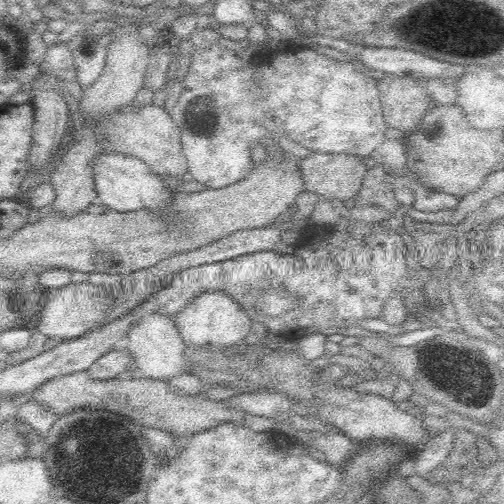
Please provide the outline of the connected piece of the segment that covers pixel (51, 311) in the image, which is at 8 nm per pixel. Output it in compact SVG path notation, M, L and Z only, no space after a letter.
M68 284L60 290L43 291L42 295L46 296L46 302L43 301L35 320L35 332L44 335L48 338L60 338L60 342L70 342L86 336L92 327L97 328L98 322L106 318L108 314L108 304L106 298L98 296L98 288L96 286L76 286L76 284Z

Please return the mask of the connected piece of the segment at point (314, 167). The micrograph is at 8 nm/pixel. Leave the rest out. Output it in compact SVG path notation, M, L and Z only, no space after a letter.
M310 152L304 159L300 160L300 171L304 175L304 191L318 193L320 198L338 200L344 204L354 201L361 189L366 164L363 158L348 153L326 154L323 152Z

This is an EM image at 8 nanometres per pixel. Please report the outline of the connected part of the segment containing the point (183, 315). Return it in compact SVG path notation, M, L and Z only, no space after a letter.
M204 291L186 303L186 306L174 316L176 327L186 346L203 347L230 347L239 343L246 334L256 330L248 311L237 303L232 296L224 291Z

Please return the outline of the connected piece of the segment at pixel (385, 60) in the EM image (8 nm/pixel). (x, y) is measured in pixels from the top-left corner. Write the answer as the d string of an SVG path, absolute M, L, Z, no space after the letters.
M364 48L360 52L360 60L370 70L380 70L382 74L396 74L396 76L422 76L422 78L436 78L436 76L454 76L454 66L444 60L434 60L432 56L424 56L420 52L402 50L402 48Z

